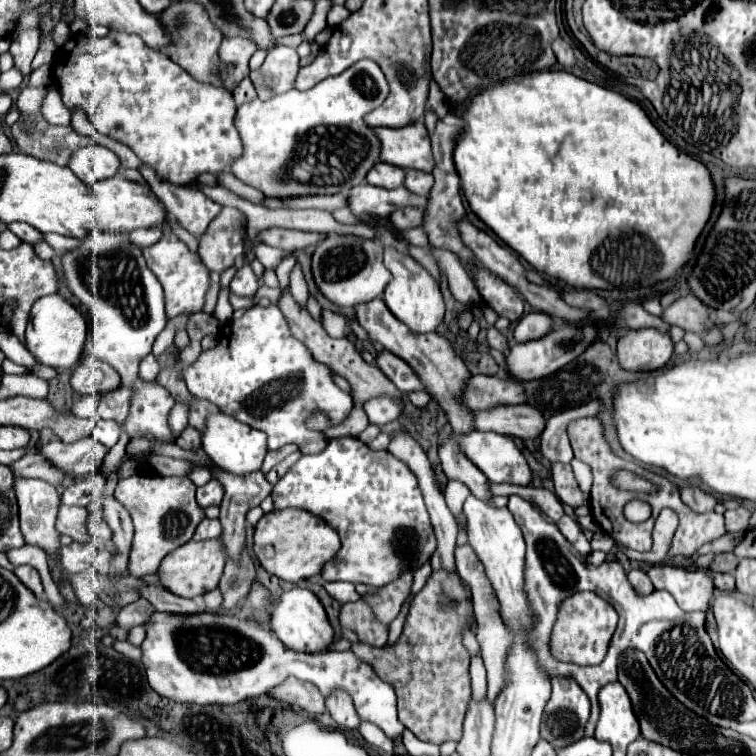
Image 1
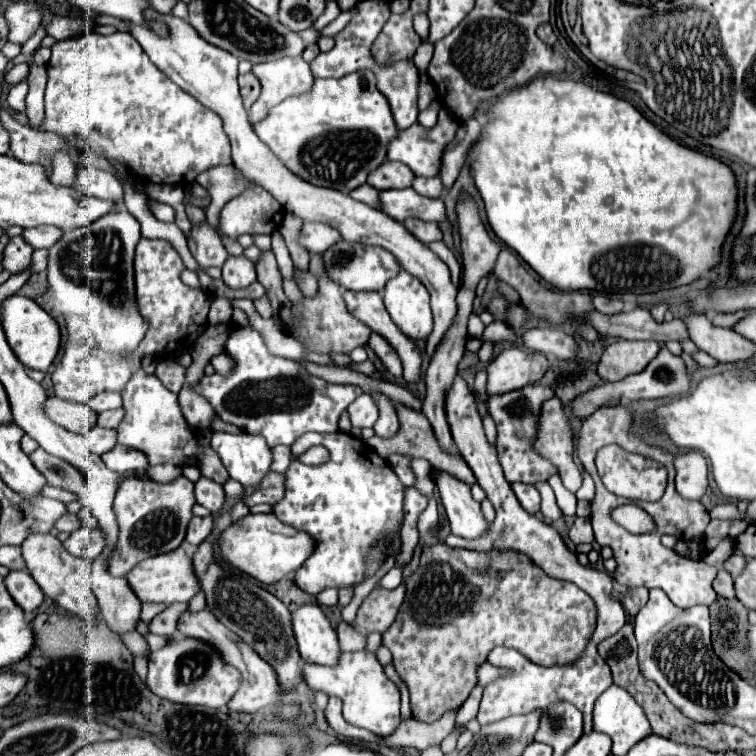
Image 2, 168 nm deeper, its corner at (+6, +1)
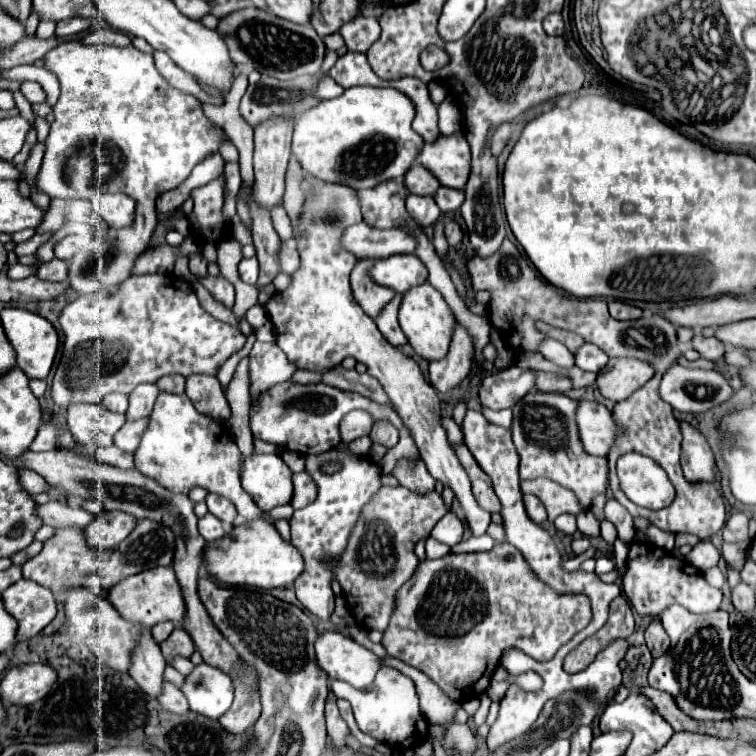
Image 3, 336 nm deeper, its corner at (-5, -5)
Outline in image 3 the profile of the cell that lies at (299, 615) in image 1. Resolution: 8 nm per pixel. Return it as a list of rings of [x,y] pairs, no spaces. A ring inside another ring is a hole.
[[[326,630],[316,638],[316,660],[330,678],[344,680],[356,688],[372,684],[380,668],[378,656],[336,630]]]

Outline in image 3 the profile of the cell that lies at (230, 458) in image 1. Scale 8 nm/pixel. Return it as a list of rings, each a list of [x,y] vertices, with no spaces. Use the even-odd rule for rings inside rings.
[[[278,454],[242,456],[240,476],[242,488],[266,512],[292,498],[292,472]]]

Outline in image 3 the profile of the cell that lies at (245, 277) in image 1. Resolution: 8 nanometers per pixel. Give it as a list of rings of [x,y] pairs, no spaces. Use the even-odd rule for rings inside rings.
[[[244,258],[240,264],[238,264],[238,272],[240,272],[240,278],[242,282],[246,284],[256,284],[258,280],[258,262],[256,258]]]

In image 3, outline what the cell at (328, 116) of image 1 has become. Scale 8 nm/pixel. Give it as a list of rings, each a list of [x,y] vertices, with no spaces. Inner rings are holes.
[[[354,86],[344,90],[342,96],[324,100],[314,108],[302,112],[296,118],[294,138],[292,138],[292,158],[306,170],[308,174],[316,176],[322,182],[342,184],[352,190],[374,188],[382,182],[402,182],[406,170],[412,166],[416,154],[424,140],[412,130],[412,102],[404,98],[398,90],[392,88],[374,88],[374,86]]]

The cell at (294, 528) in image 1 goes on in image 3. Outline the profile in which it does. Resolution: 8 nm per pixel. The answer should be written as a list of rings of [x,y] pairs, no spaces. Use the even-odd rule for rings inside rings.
[[[258,518],[240,526],[234,526],[220,542],[206,546],[204,562],[208,574],[217,582],[227,586],[255,588],[284,588],[294,584],[294,580],[304,572],[304,558],[296,546],[282,540],[272,522]]]

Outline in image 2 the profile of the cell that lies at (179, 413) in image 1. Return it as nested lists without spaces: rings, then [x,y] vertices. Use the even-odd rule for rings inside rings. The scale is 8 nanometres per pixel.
[[[233,326],[225,352],[237,360],[235,372],[231,376],[203,376],[195,390],[211,402],[223,422],[235,424],[249,434],[263,436],[269,448],[277,444],[291,446],[305,432],[337,432],[341,412],[363,394],[355,384],[325,382],[307,374],[293,360],[269,354],[261,334],[251,326]]]

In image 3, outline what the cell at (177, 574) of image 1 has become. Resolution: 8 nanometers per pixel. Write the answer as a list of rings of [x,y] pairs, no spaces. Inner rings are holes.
[[[158,566],[152,570],[144,570],[140,574],[134,574],[132,578],[124,578],[124,582],[118,582],[108,592],[108,600],[116,606],[122,618],[136,624],[140,622],[144,626],[154,626],[164,620],[180,622],[186,614],[186,602],[172,566]]]

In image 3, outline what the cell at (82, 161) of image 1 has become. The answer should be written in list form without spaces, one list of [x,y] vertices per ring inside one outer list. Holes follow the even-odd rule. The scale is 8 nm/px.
[[[100,192],[92,200],[92,210],[100,214],[110,228],[124,228],[132,224],[134,210],[136,210],[136,200],[130,198],[124,192]]]

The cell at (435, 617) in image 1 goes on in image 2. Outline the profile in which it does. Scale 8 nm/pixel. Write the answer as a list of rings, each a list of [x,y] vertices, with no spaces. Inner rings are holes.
[[[443,542],[425,546],[419,568],[405,578],[405,600],[395,624],[383,632],[383,646],[393,654],[393,664],[399,676],[407,682],[411,694],[413,718],[435,722],[447,710],[459,708],[477,684],[477,666],[495,646],[517,648],[529,660],[541,666],[567,664],[579,658],[591,632],[595,630],[597,612],[593,600],[575,584],[545,576],[525,554],[519,552],[473,552],[449,548]],[[417,618],[455,618],[445,624],[421,624]]]

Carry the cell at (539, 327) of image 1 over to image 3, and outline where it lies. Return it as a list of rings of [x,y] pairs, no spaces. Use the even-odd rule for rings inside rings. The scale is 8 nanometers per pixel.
[[[584,344],[578,348],[578,352],[574,354],[576,358],[576,366],[588,372],[600,372],[602,366],[608,362],[608,356],[594,344]]]

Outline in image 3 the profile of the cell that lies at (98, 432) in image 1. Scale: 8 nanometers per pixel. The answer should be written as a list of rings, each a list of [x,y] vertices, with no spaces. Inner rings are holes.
[[[140,384],[130,394],[130,408],[126,412],[126,420],[134,422],[140,418],[148,418],[152,412],[152,406],[158,398],[158,384]]]

